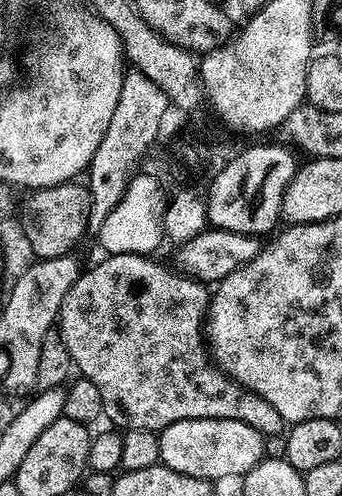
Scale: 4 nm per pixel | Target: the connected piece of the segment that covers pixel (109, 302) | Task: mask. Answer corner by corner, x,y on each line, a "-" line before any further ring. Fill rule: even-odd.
134,252
133,254
117,254
116,256
107,254
102,257
104,260
100,264
95,264
91,269
80,271
77,282
69,286
69,294
65,294
65,302
61,302
59,319
57,321
57,331
61,334
65,346
71,355
71,363
77,369
78,375
82,379
93,382
97,390
101,393
103,403
103,416
111,419
116,429
130,430
140,428
146,432
160,433
165,426
173,426
173,422
182,420
204,420
205,418
217,418
218,420
236,420
245,422
245,426
253,426
253,430
260,432
264,438
273,435
281,435
285,432
285,422
265,398
261,398
256,392
250,392
248,388
240,388
226,372
209,363
209,352
205,347
205,321
207,318
207,306
209,303
209,288
204,281
197,280
193,276
188,276
178,270
166,268
163,264
151,260
150,255

